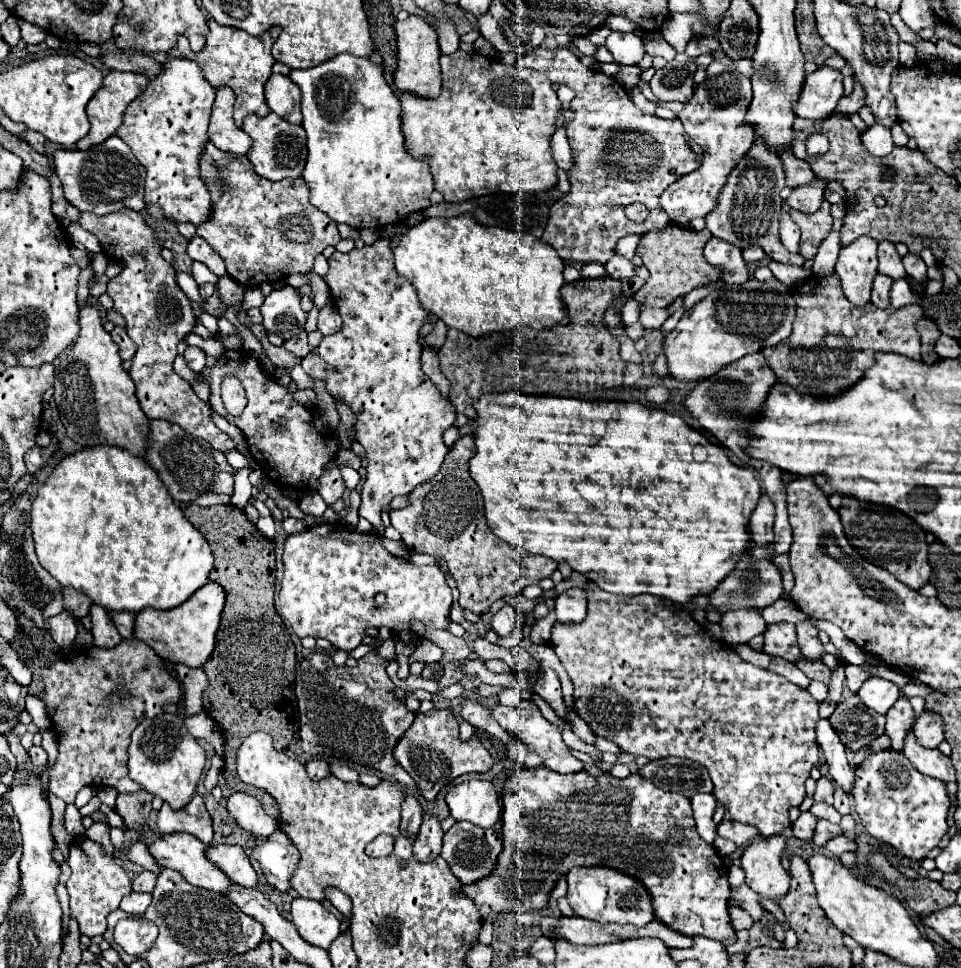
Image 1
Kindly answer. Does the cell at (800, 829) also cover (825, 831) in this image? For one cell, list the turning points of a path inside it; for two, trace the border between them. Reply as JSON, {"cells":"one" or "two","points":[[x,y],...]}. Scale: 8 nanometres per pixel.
{"cells":"two","points":[[811,842],[811,840],[814,838],[817,822],[819,820]]}

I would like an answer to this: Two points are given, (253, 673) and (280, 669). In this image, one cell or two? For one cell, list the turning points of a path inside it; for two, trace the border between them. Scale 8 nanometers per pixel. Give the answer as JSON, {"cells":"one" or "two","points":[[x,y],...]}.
{"cells":"one","points":[[267,673]]}

